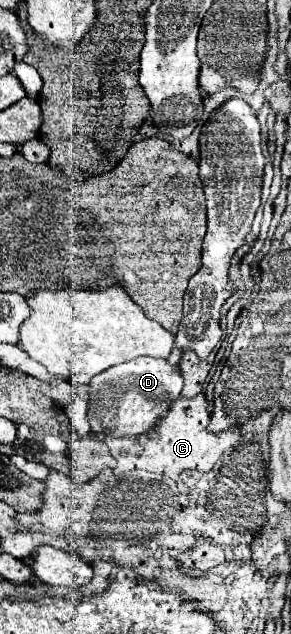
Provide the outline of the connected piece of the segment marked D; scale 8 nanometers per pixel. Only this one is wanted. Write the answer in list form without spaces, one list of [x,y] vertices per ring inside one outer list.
[[[139,356],[97,374],[89,384],[89,422],[93,434],[111,436],[149,436],[157,438],[157,422],[181,396],[183,378],[175,366],[163,358]]]

